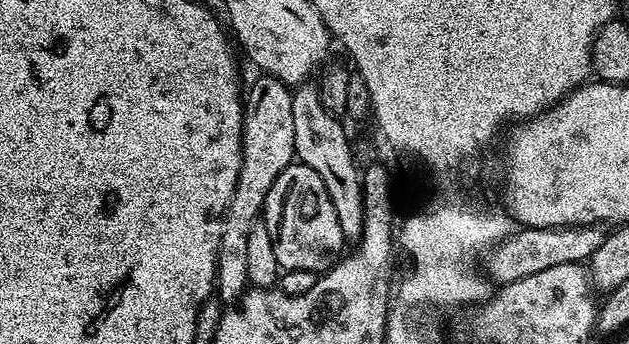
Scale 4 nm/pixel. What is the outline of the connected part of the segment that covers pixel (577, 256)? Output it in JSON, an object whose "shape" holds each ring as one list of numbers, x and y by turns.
{"shape":[[599,225,515,229,507,238,502,239,500,243,495,244,486,252,481,267,492,284,502,285,521,281,521,277,533,277,533,273,542,273,543,270,554,269,557,265,570,263,583,265,590,260,593,253,597,253,604,234,604,228]]}

